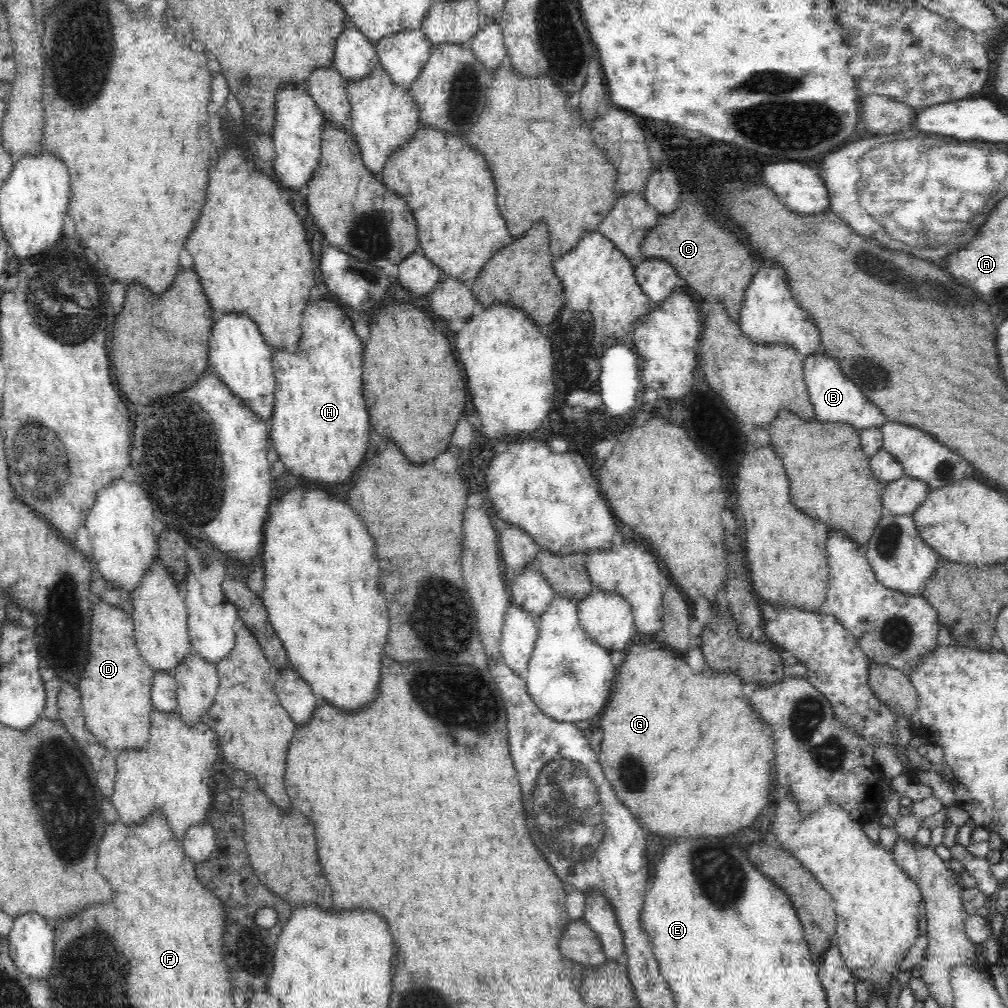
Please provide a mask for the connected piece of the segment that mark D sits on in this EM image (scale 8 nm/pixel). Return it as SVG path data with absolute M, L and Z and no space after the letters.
M96 602L91 609L94 616L91 620L89 658L77 684L86 728L104 746L104 750L114 755L120 750L142 750L147 745L151 729L152 669L140 656L132 616L104 602Z

